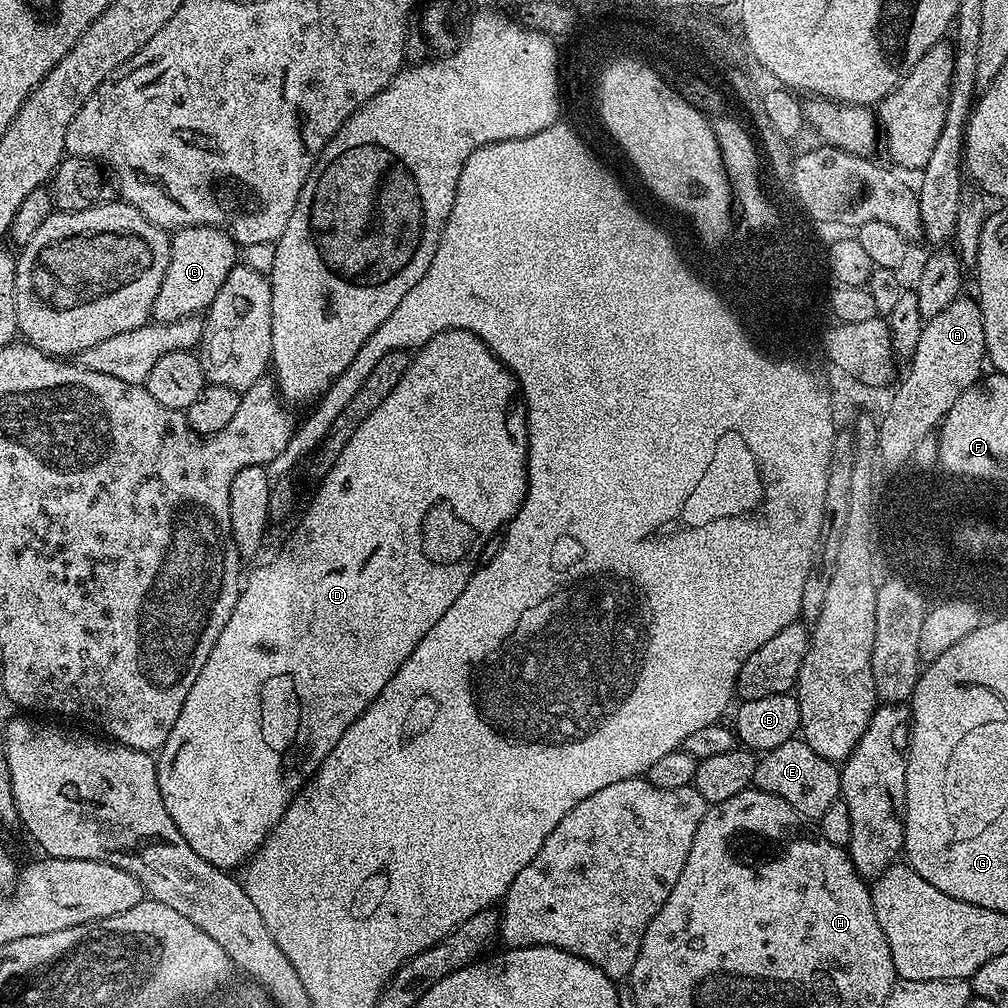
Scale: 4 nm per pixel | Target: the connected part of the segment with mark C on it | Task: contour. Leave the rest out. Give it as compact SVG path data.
M194 226L193 228L177 228L171 233L168 246L168 265L162 278L162 286L158 286L158 294L154 294L151 319L158 324L178 322L187 316L203 313L214 302L214 294L218 294L219 287L226 280L226 274L237 267L236 251L238 245L222 228L210 226Z

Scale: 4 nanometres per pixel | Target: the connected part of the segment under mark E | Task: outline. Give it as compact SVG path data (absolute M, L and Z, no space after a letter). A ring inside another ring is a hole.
M803 738L787 740L782 746L774 746L774 750L763 753L756 761L752 784L782 798L804 818L826 814L826 809L841 799L840 768L833 761L814 754Z

